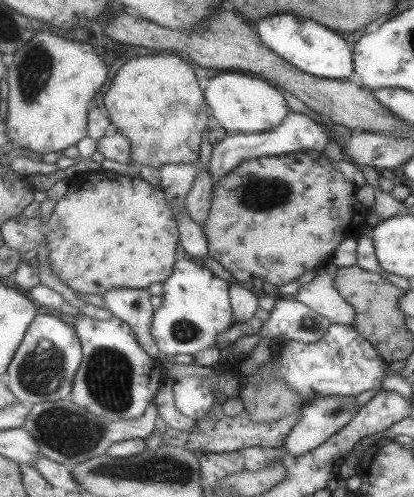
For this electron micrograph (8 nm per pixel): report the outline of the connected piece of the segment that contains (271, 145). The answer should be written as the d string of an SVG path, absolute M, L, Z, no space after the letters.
M290 111L286 118L284 118L284 122L270 131L257 132L254 134L234 134L227 136L223 141L220 141L220 143L214 144L209 165L210 174L212 174L212 185L216 187L216 184L220 182L220 178L224 178L226 174L234 170L234 168L244 160L282 155L282 153L288 154L293 151L321 153L328 143L328 140L326 127L320 125L320 121L314 121L314 119L308 117L308 115L292 113L292 111Z

